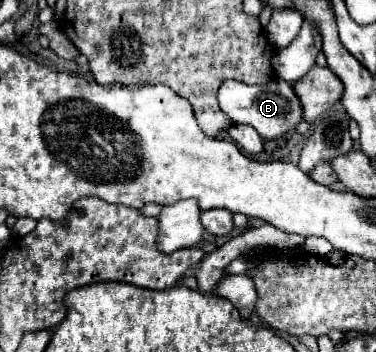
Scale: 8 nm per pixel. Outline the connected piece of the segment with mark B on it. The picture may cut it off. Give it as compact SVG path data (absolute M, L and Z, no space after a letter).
M274 78L270 84L262 84L262 86L248 86L248 84L236 82L236 80L226 80L220 86L218 102L220 102L220 108L234 122L250 124L260 134L260 138L264 138L264 140L284 138L290 132L294 132L296 126L304 120L302 104L298 102L294 88L288 82L278 80L278 78Z

